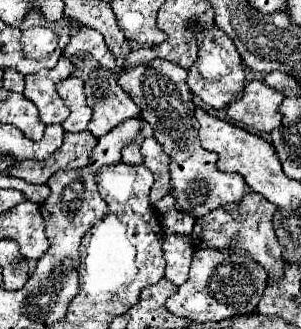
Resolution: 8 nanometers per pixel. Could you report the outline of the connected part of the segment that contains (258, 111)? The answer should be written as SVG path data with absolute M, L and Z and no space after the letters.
M250 81L244 87L244 97L230 103L226 113L236 125L244 129L254 133L270 133L282 121L282 115L278 113L282 99L284 95L280 91L264 85L262 81Z

